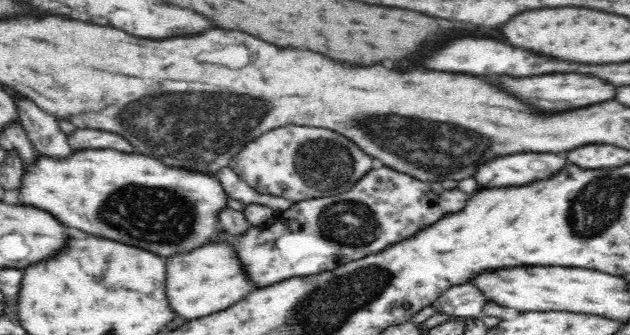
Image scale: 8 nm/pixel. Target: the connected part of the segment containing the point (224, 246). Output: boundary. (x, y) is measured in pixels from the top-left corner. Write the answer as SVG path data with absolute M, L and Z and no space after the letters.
M213 242L172 255L165 261L165 267L165 295L169 307L183 319L197 319L215 311L223 311L225 307L231 307L239 299L243 299L250 291L259 288L247 281L248 277L238 261L234 247L225 242Z

